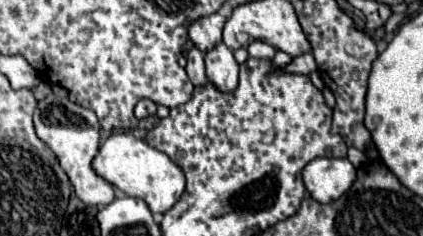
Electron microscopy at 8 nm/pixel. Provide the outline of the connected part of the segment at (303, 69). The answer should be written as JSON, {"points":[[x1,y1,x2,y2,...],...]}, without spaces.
{"points":[[311,53,299,55,295,59,291,59,291,63,287,63,285,67,281,67,281,71,285,73,295,73,295,75,311,75,317,69,317,63,313,59]]}

